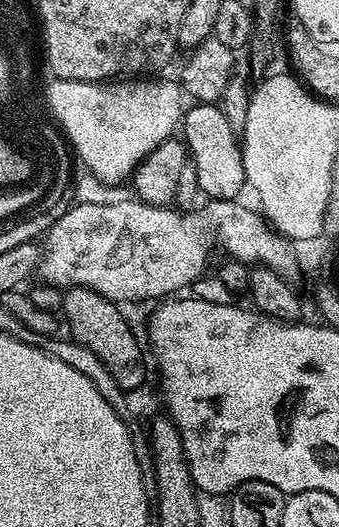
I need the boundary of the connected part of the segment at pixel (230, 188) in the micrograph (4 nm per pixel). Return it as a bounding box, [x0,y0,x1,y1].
[181,103,247,200]

